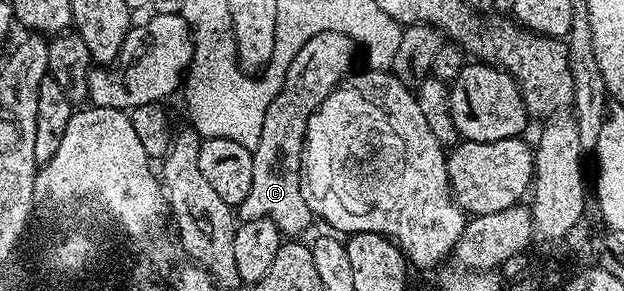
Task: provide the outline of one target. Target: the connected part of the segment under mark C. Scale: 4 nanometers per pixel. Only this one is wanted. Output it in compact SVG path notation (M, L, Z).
M325 31L300 49L288 65L284 85L278 96L264 113L264 129L260 129L260 141L252 149L252 193L236 208L236 215L243 223L257 219L270 219L283 236L302 237L310 227L312 213L302 189L302 146L306 143L308 117L336 89L338 84L355 70L353 39L335 31Z

